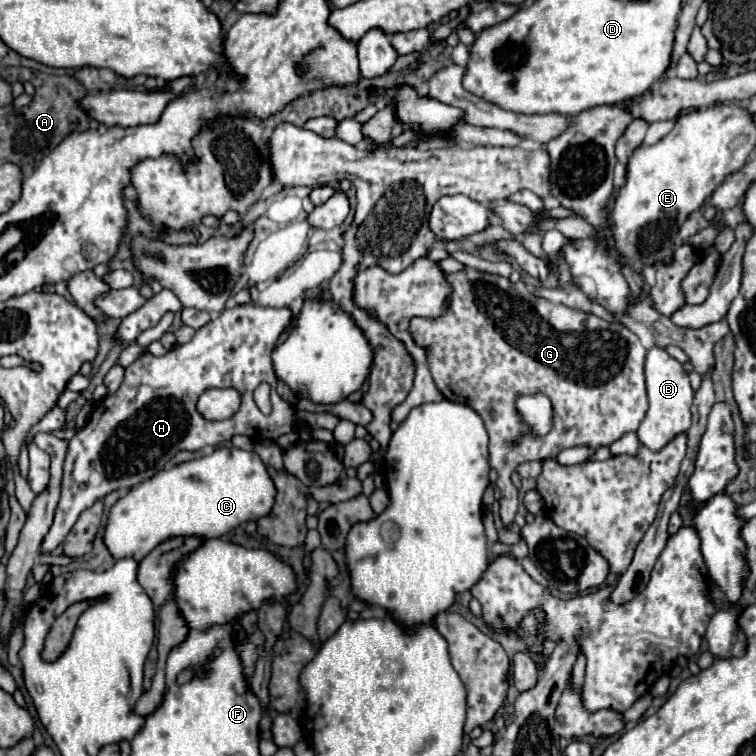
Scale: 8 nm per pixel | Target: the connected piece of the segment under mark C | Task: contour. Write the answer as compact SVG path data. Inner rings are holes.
M218 447L212 455L162 469L152 479L128 491L110 511L104 543L110 553L142 561L158 543L170 537L222 537L244 521L270 513L276 497L268 467L254 451Z

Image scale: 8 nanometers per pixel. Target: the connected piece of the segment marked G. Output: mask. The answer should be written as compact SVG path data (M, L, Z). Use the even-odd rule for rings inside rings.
M470 267L460 273L450 273L448 281L452 281L454 289L448 311L436 321L412 321L412 337L416 337L418 345L428 349L428 363L442 395L446 395L450 401L470 405L484 419L486 431L490 435L490 467L498 471L496 485L502 493L500 519L504 527L510 527L518 509L518 493L510 481L510 475L520 463L534 459L542 461L548 455L556 457L562 449L576 445L612 445L622 435L638 429L648 411L644 385L646 349L642 347L640 339L620 321L610 323L592 313L534 297L522 281L514 285L506 277L480 273ZM536 391L546 393L554 405L554 429L546 437L524 435L526 427L520 425L512 405L516 393ZM512 441L518 441L518 447L510 447Z

